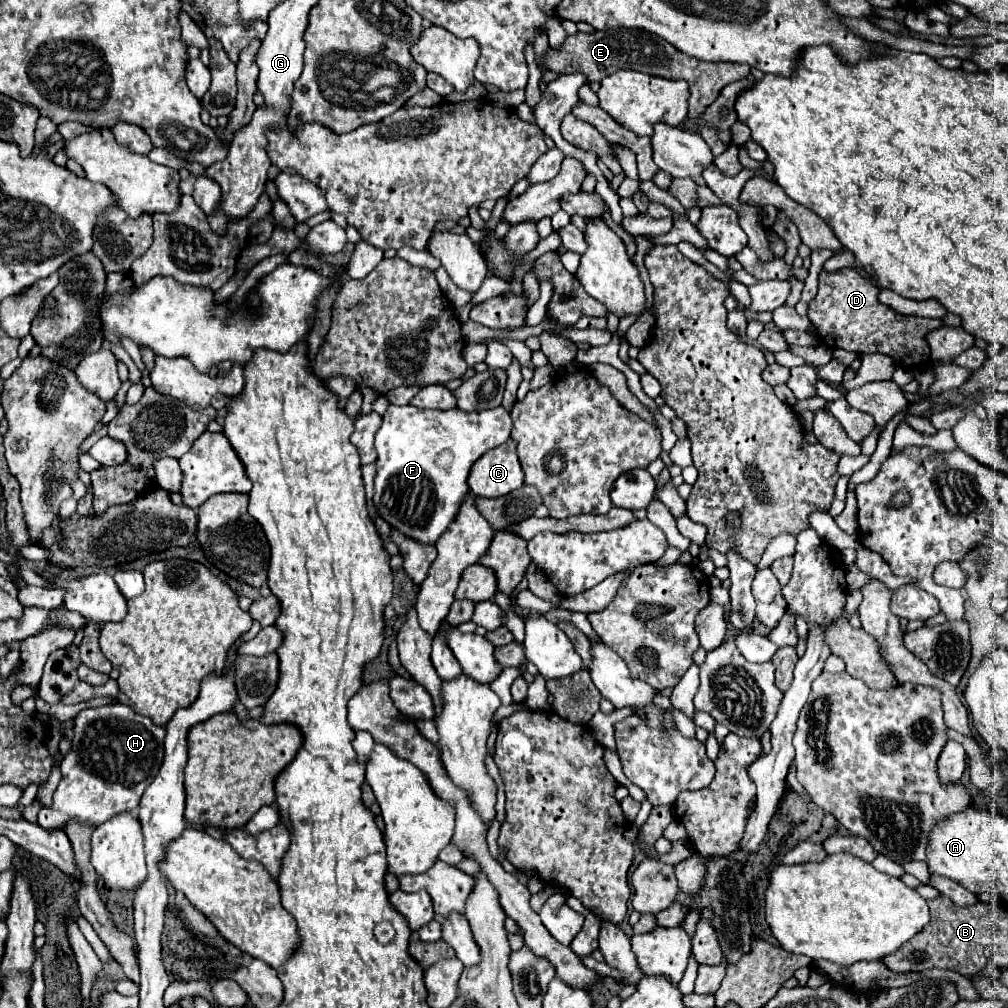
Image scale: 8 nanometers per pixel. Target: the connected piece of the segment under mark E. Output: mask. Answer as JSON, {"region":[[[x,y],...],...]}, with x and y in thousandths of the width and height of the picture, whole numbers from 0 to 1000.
{"region":[[[629,28],[571,32],[567,36],[562,36],[562,40],[556,48],[544,48],[542,54],[538,56],[538,63],[542,65],[542,69],[548,69],[552,75],[577,71],[583,77],[583,81],[597,81],[601,75],[609,73],[611,69],[619,69],[619,67],[641,71],[647,75],[665,77],[665,79],[681,79],[683,87],[685,87],[683,117],[687,117],[687,119],[694,117],[698,107],[710,99],[712,91],[720,83],[736,79],[744,71],[744,65],[740,65],[740,63],[694,62],[687,56],[681,56],[679,52],[675,52],[673,48],[663,44],[659,38],[649,36],[641,30],[629,30]]]}

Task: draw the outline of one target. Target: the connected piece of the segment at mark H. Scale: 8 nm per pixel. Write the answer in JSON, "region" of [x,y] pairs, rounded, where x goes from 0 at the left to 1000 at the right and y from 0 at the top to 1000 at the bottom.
{"region":[[[109,698],[99,702],[81,704],[73,714],[73,734],[71,744],[62,752],[60,764],[62,774],[54,786],[54,798],[50,802],[42,802],[38,808],[38,817],[42,821],[62,821],[67,813],[77,812],[79,815],[87,815],[91,819],[99,819],[117,806],[135,804],[143,784],[149,780],[149,774],[157,768],[157,762],[163,754],[163,732],[165,722],[153,718],[147,710],[135,708],[123,698]]]}

